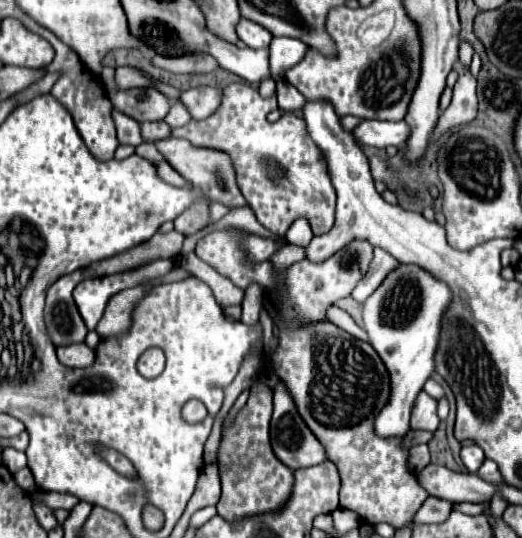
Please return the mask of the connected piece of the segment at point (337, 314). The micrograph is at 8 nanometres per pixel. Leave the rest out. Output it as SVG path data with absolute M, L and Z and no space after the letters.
M332 305L328 308L326 315L330 322L352 335L352 337L370 343L366 332L345 311Z

